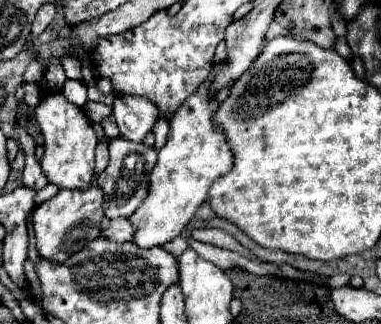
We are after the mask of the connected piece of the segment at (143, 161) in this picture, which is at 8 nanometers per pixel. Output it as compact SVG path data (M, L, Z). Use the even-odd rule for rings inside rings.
M115 137L109 141L109 165L101 175L97 175L97 183L105 191L105 201L107 201L105 215L109 219L131 217L131 213L135 213L135 209L139 209L139 205L145 201L145 197L149 193L149 173L155 167L155 161L157 161L157 149L155 147L149 147L145 143L133 143L133 141L127 141L123 137ZM129 153L139 155L135 169L125 167L125 157Z

